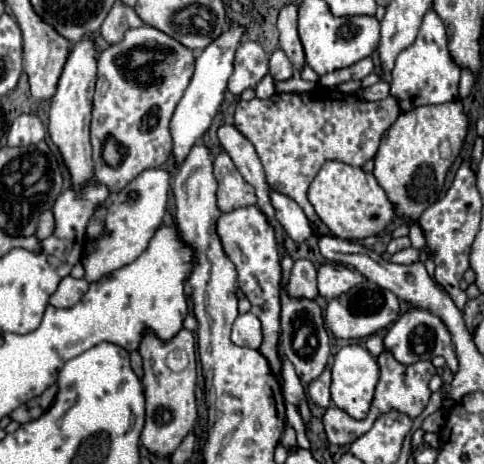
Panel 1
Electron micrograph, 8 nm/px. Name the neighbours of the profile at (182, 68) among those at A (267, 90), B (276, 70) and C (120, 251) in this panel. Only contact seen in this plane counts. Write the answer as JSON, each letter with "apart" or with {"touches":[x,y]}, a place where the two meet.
{"A":"apart","B":"apart","C":{"touches":[135,177]}}

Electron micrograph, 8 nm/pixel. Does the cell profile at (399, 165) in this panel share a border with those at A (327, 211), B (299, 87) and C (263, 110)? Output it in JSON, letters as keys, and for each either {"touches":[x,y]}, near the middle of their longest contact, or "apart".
{"A":{"touches":[385,193]},"B":"apart","C":{"touches":[383,136]}}

